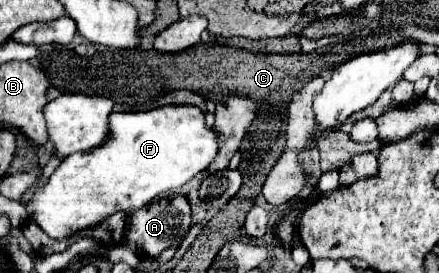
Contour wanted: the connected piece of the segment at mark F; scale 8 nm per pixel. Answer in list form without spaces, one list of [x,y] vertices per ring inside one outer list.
[[[166,105],[166,107],[158,107],[158,109],[152,109],[152,111],[140,111],[140,113],[114,113],[110,115],[110,131],[112,131],[112,137],[98,149],[92,149],[88,153],[74,153],[74,155],[68,155],[60,167],[50,175],[48,183],[37,191],[30,203],[26,205],[26,211],[28,211],[28,219],[36,221],[36,225],[52,239],[68,239],[72,235],[78,235],[80,231],[86,231],[86,229],[92,229],[92,227],[98,227],[102,221],[106,221],[110,215],[118,213],[118,211],[124,211],[124,213],[132,213],[136,209],[142,209],[144,205],[148,205],[152,199],[156,199],[158,195],[162,195],[164,191],[170,191],[170,189],[180,189],[182,185],[186,185],[190,179],[194,179],[200,171],[204,171],[216,157],[218,153],[218,139],[216,139],[216,133],[212,129],[206,129],[204,125],[204,113],[198,109],[198,107],[192,107],[192,105]]]

